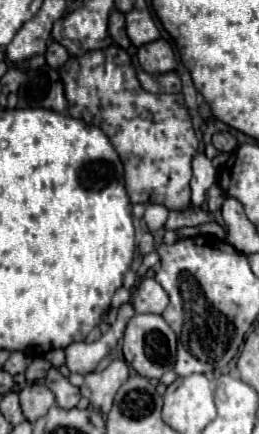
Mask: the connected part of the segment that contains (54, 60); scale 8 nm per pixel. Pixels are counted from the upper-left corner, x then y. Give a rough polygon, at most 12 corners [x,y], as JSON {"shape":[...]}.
{"shape":[[51,41],[45,53],[49,67],[59,67],[69,59],[61,43]]}

